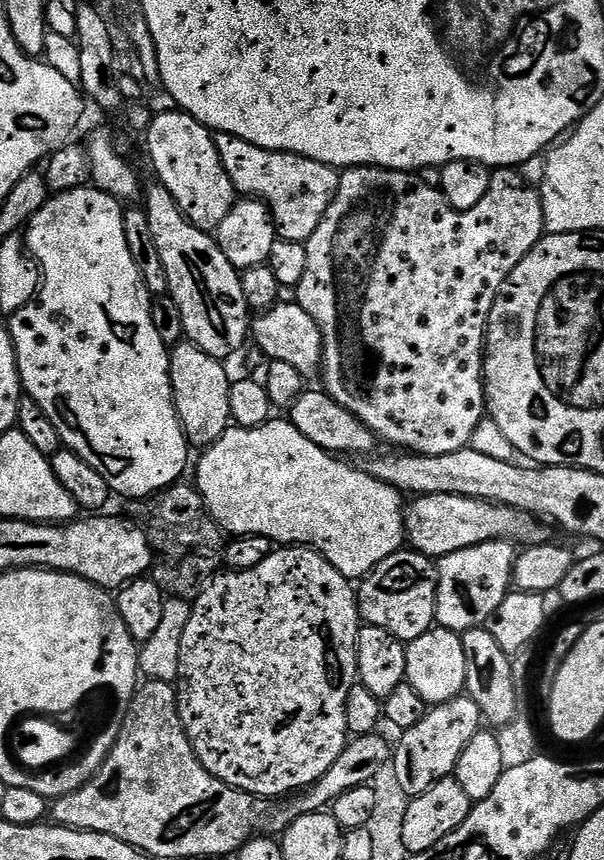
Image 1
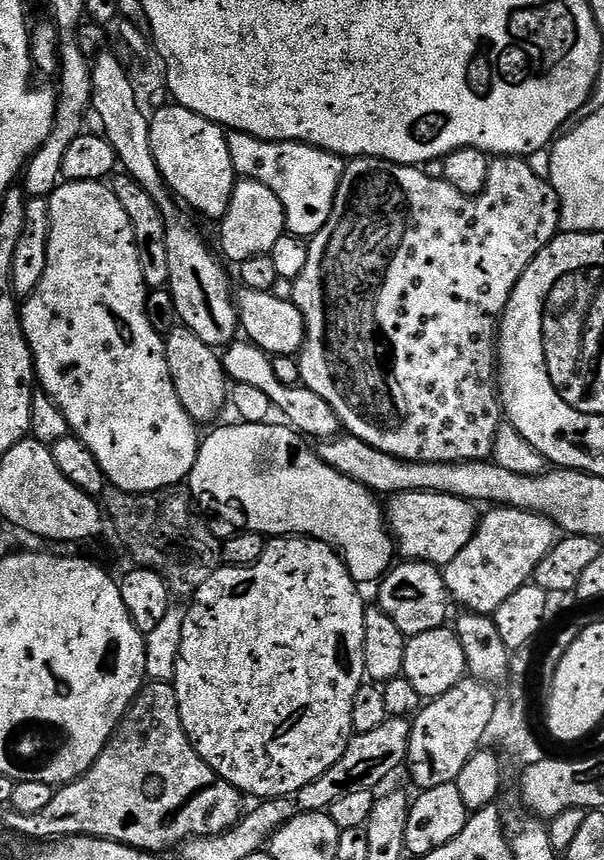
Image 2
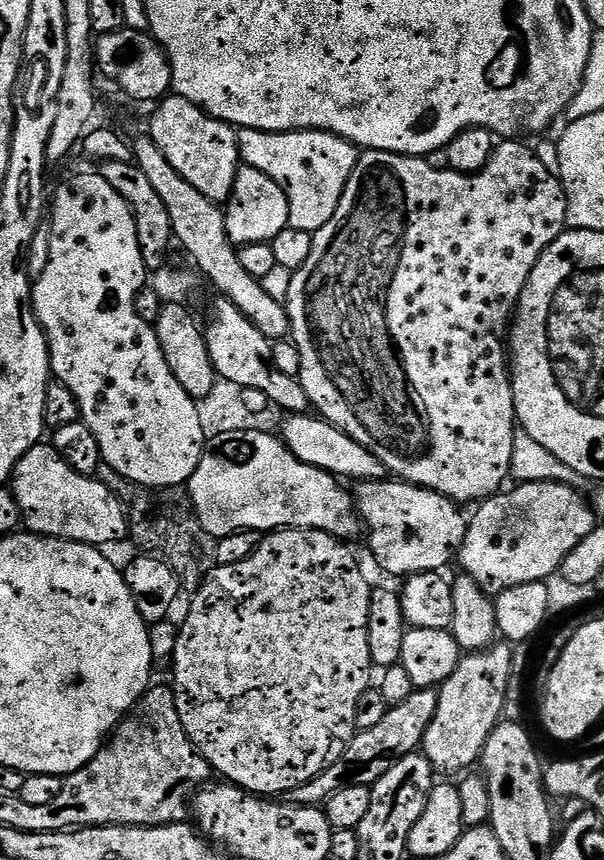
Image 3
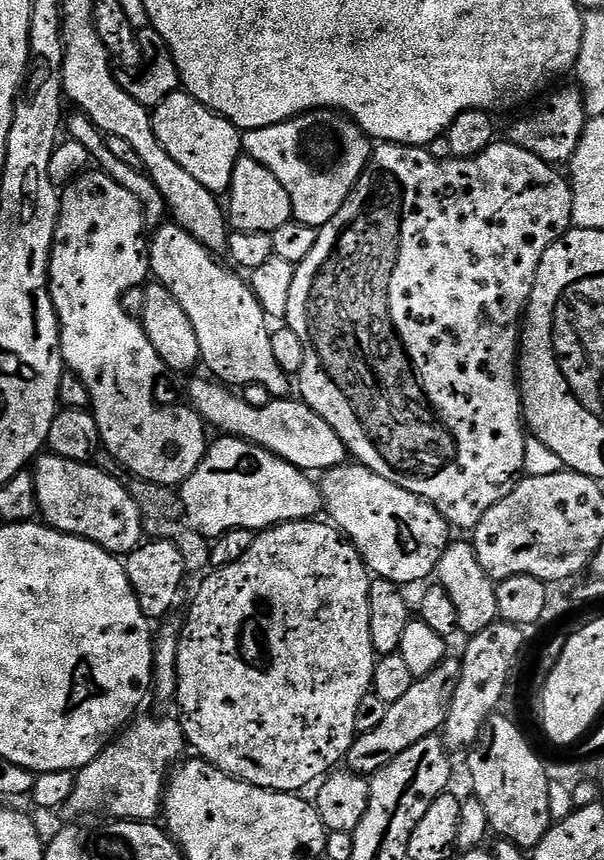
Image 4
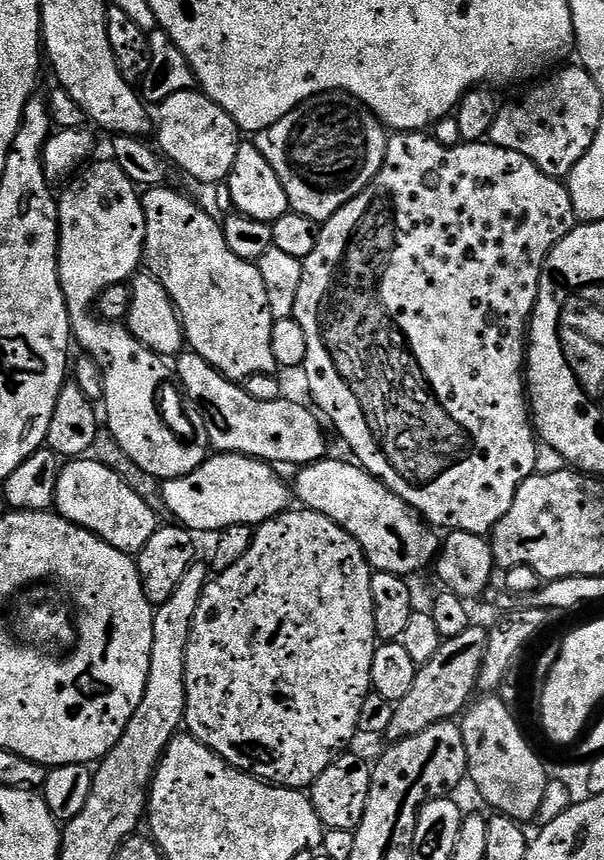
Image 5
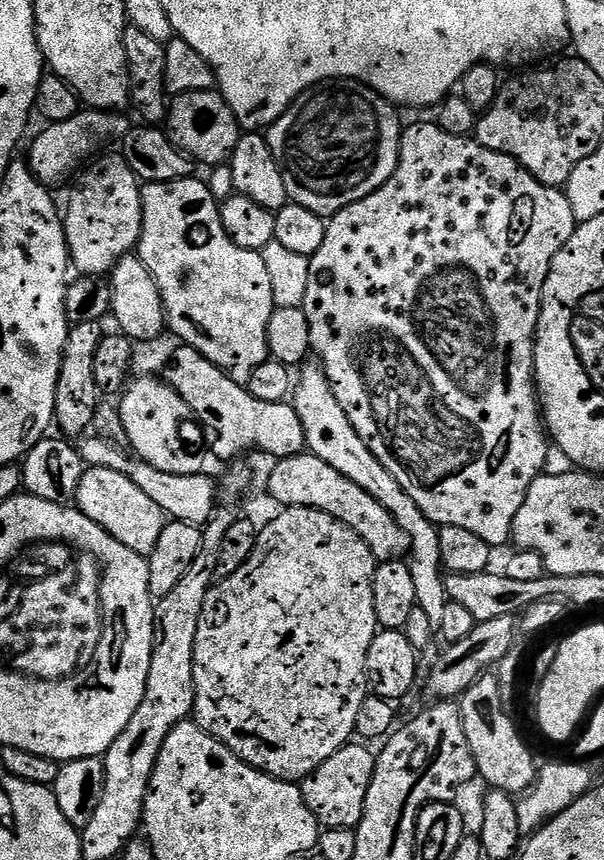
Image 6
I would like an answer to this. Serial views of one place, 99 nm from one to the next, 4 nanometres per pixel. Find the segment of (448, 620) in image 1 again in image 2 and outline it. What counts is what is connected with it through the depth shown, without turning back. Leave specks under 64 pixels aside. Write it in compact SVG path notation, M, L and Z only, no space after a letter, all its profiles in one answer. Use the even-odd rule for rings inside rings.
M492 506L489 512L479 517L476 525L476 533L470 538L470 542L450 563L443 565L444 581L448 587L449 597L461 604L461 609L477 612L480 616L492 616L518 590L523 584L529 583L535 577L538 562L546 558L546 554L556 544L558 529L550 516L544 516L540 512L527 512L522 508L506 508Z

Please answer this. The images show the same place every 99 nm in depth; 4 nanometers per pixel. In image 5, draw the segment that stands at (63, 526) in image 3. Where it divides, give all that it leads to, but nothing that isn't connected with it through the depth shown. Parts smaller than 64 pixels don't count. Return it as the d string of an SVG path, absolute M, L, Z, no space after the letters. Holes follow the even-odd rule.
M72 458L61 467L56 491L55 511L62 518L93 532L118 550L139 554L158 527L156 512L143 496L134 494L128 483L114 470L91 458Z

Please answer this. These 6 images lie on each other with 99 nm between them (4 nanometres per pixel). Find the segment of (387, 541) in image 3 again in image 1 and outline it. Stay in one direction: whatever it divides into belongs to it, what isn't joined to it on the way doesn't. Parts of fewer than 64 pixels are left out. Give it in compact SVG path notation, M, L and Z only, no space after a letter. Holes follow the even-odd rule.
M454 494L415 497L407 505L404 527L407 543L429 558L454 554L458 550L466 550L470 546L478 546L491 540L510 540L520 546L539 544L542 540L541 521L528 512Z

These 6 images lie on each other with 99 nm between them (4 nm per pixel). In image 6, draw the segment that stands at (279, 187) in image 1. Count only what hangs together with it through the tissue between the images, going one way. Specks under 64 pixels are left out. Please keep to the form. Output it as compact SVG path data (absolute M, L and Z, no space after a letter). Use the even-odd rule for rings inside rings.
M337 80L298 97L266 132L270 150L282 170L289 201L331 218L346 206L374 194L398 166L402 123L396 112L397 105L356 80Z

